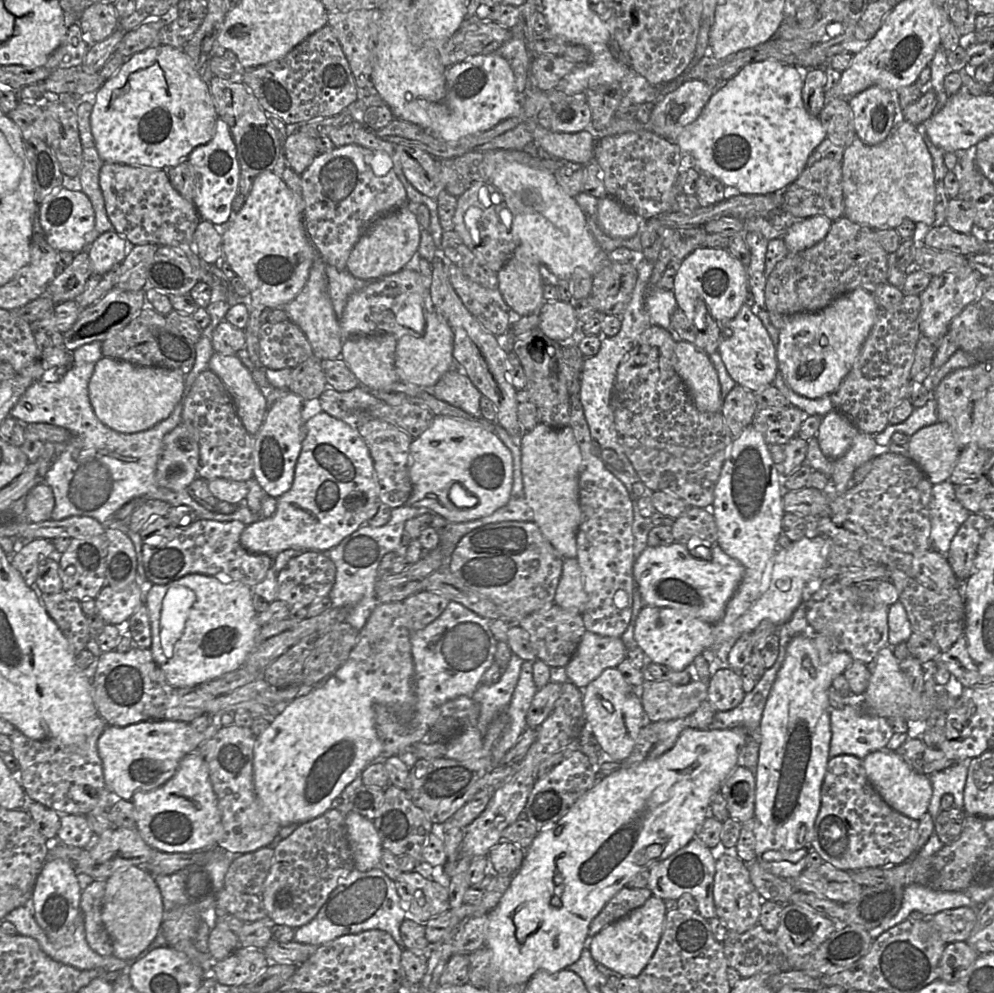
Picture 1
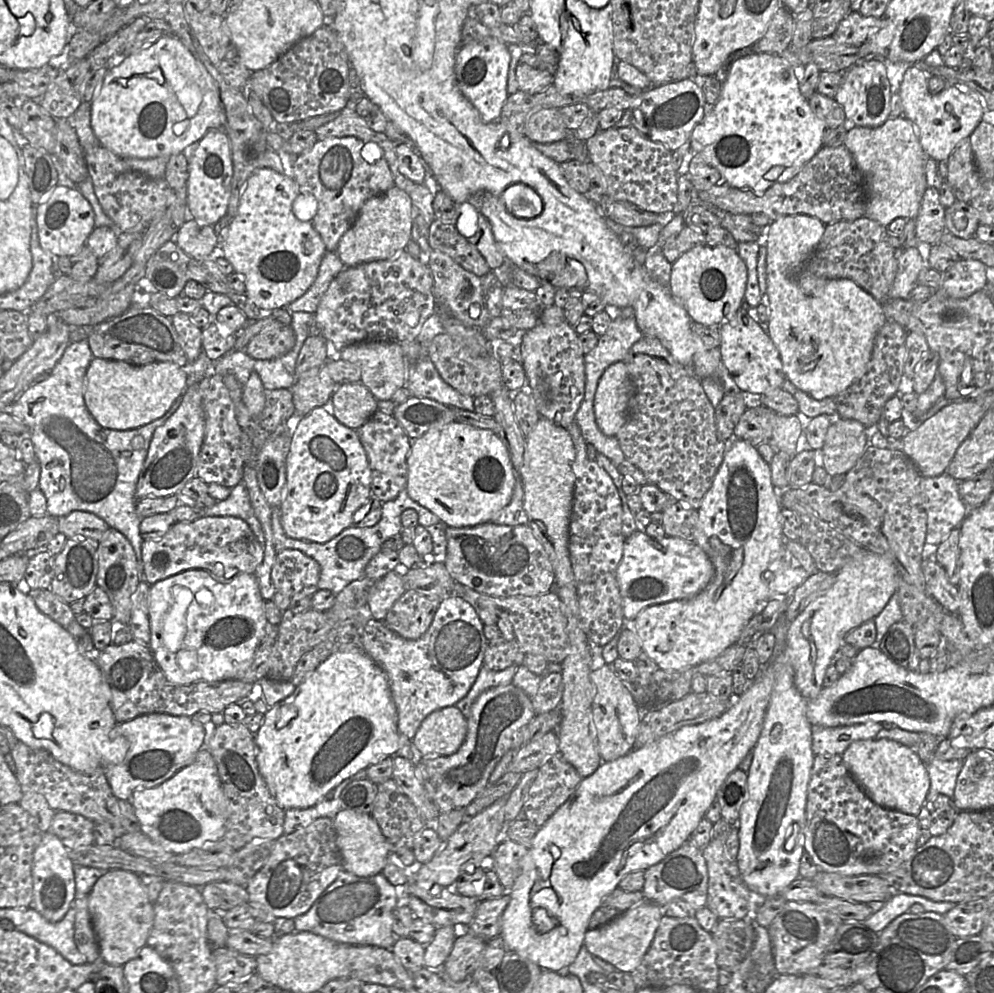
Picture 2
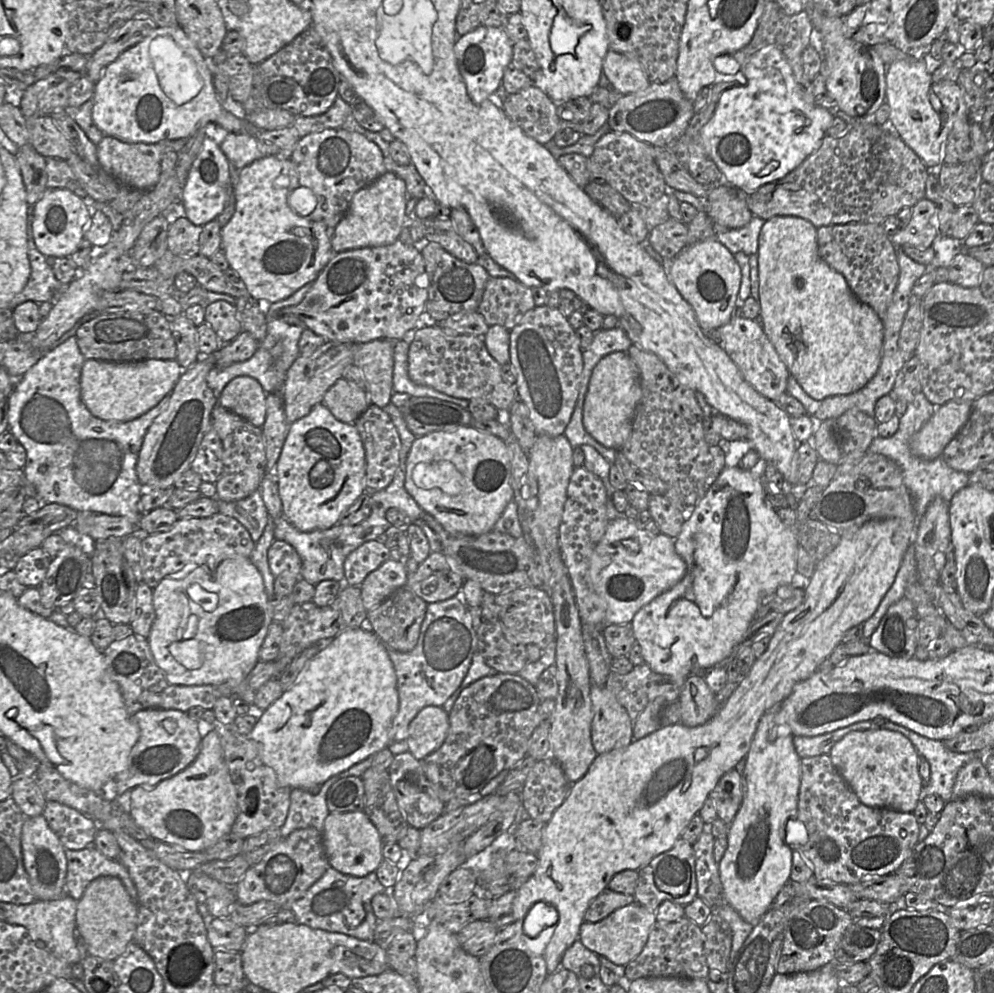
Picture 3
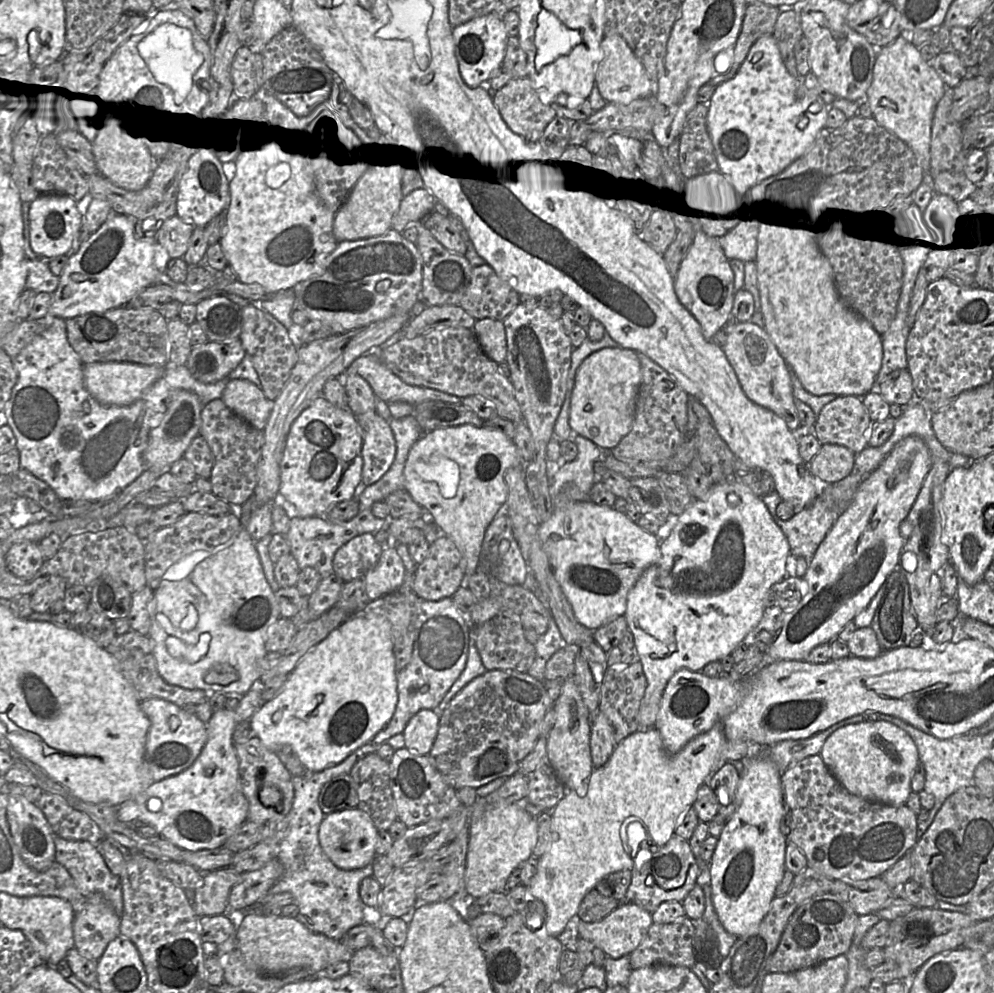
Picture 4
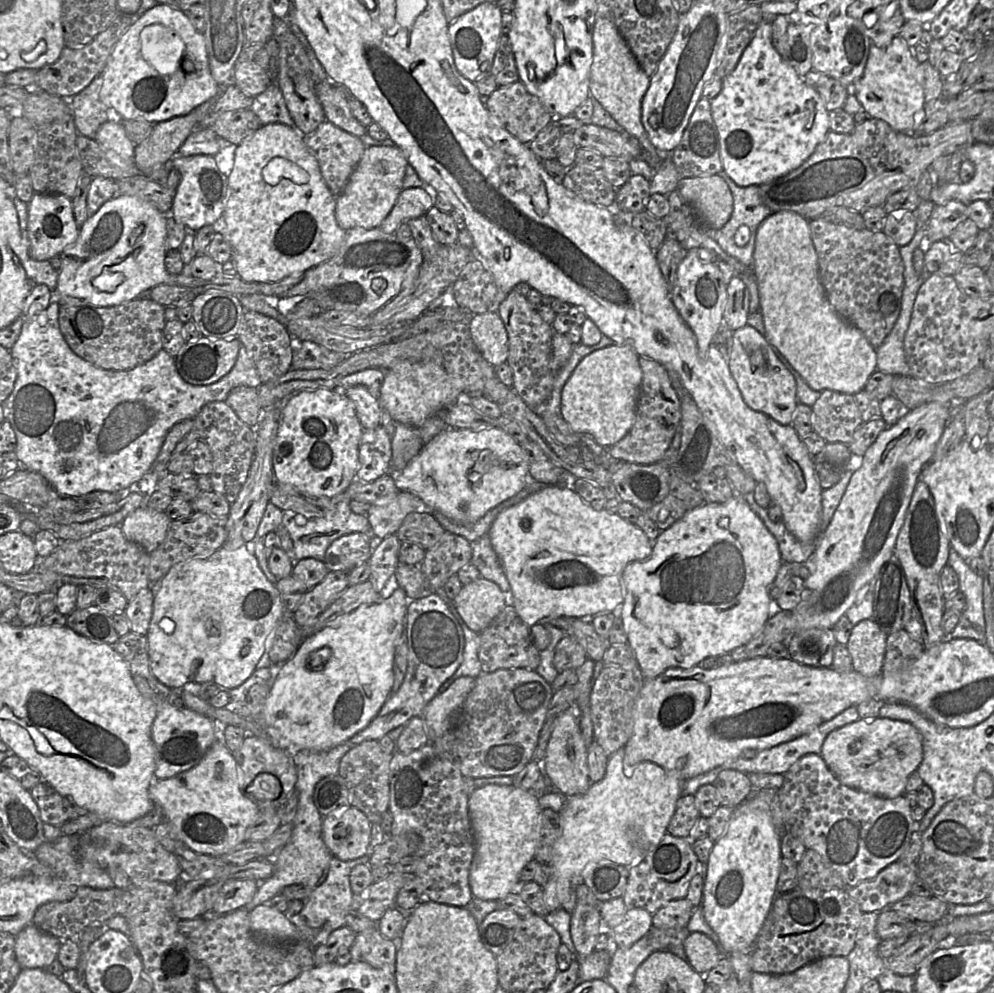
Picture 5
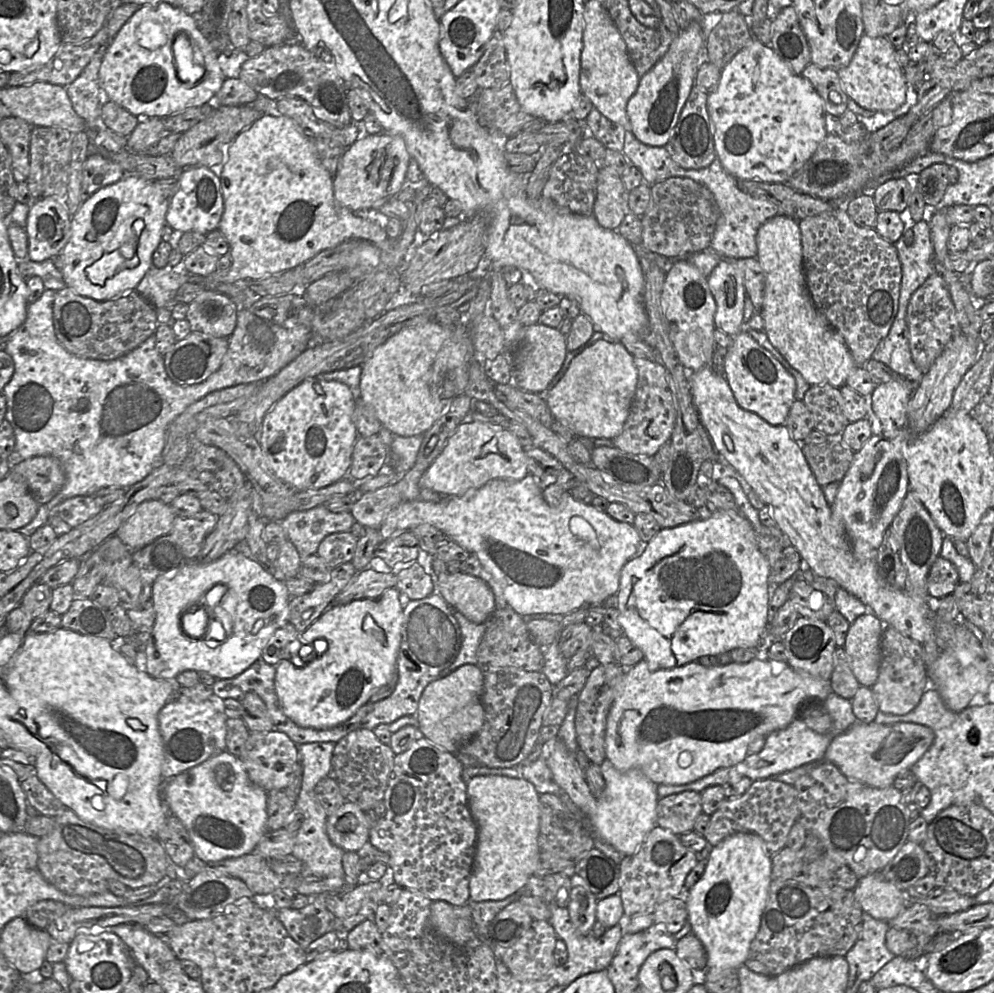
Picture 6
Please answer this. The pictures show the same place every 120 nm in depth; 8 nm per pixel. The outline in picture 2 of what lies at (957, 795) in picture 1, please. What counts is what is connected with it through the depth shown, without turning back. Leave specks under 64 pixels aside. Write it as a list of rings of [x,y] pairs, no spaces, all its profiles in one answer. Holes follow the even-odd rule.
[[[936,757],[927,765],[930,787],[924,803],[930,812],[933,812],[932,803],[938,794],[944,794],[952,799],[957,777],[964,765],[965,759],[941,760]]]

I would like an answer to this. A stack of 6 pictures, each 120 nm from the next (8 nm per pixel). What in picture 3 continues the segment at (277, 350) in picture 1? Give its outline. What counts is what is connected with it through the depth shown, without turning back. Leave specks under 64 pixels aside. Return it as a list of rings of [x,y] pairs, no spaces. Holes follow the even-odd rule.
[[[246,331],[222,346],[211,355],[215,355],[215,367],[224,368],[236,362],[243,362],[253,356],[259,348],[258,342]]]

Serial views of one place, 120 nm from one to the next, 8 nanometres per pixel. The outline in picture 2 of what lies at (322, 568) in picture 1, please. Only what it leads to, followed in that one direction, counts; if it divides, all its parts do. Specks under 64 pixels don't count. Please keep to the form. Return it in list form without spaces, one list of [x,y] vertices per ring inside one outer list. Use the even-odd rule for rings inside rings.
[[[297,549],[276,553],[271,580],[276,589],[292,597],[295,594],[312,596],[319,588],[320,566],[313,558]]]

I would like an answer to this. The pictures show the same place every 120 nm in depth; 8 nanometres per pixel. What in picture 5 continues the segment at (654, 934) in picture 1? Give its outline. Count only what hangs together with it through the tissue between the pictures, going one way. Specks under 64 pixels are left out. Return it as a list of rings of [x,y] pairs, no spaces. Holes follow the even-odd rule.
[[[628,909],[623,921],[611,929],[617,947],[628,948],[646,936],[653,926],[652,917],[644,909]]]

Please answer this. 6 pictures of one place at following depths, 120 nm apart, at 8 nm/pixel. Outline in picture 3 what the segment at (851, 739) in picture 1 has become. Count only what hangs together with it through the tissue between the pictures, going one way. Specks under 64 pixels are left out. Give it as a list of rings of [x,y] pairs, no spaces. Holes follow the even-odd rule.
[[[860,721],[835,731],[818,736],[794,736],[794,746],[801,759],[830,753],[832,747],[846,734],[859,731],[880,728],[873,721]]]

